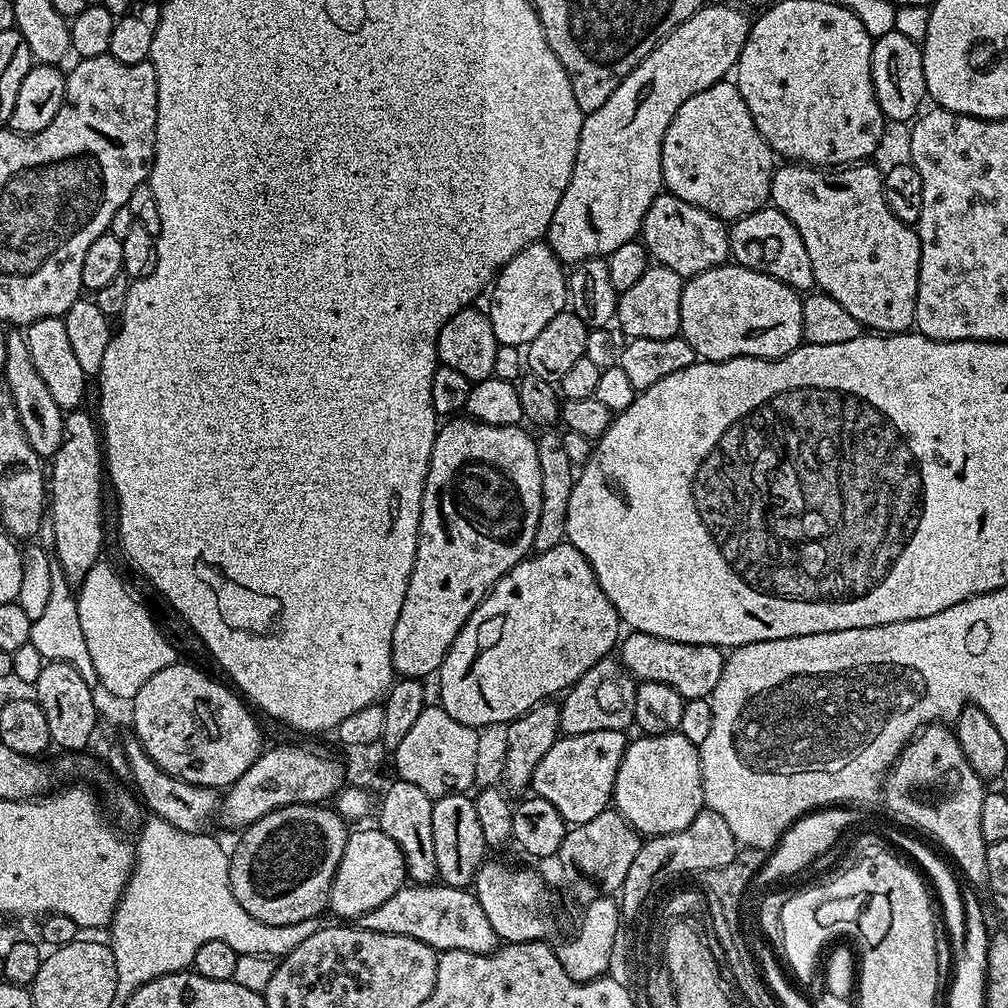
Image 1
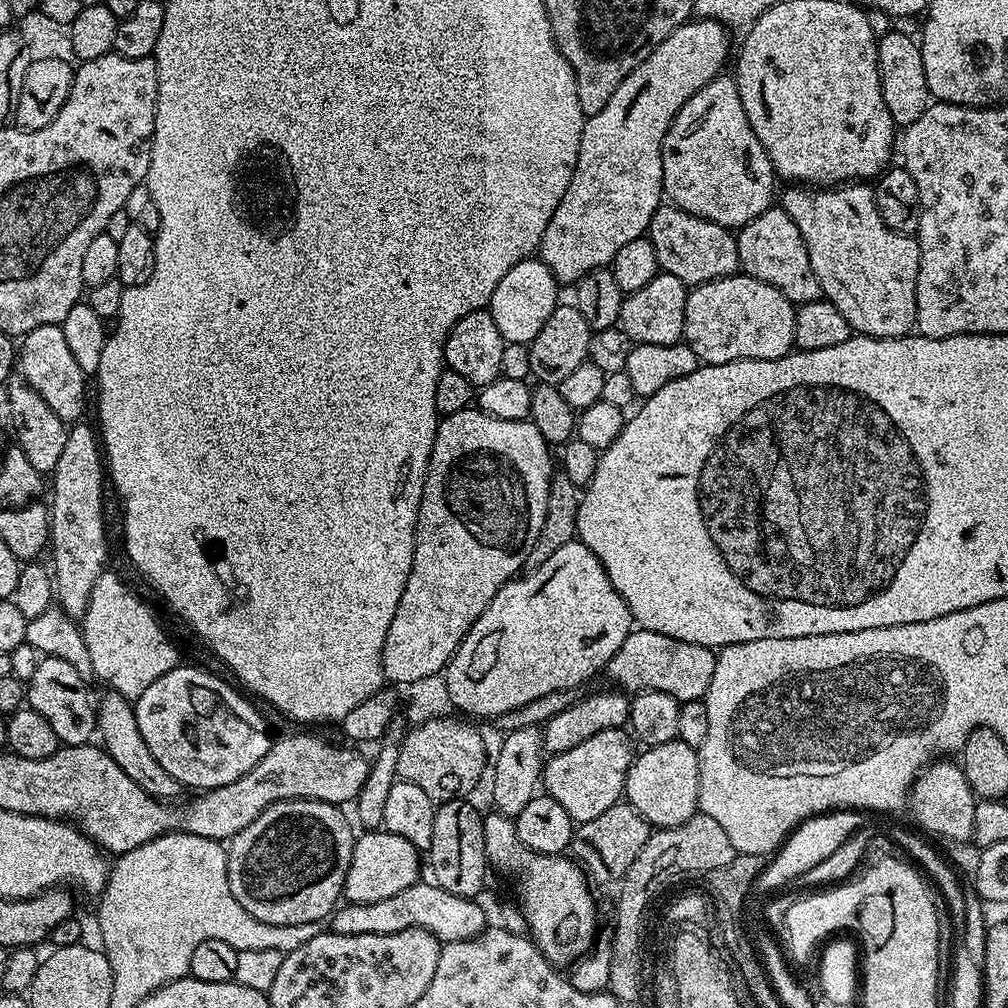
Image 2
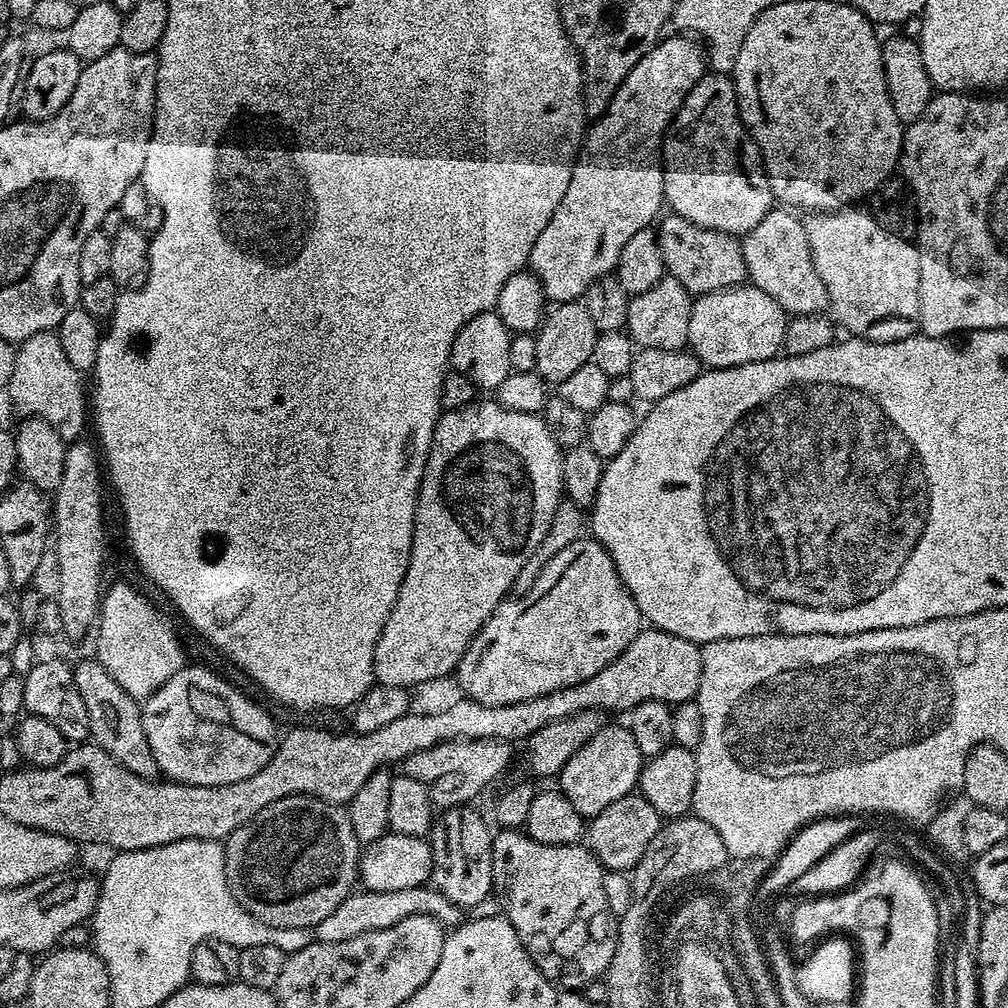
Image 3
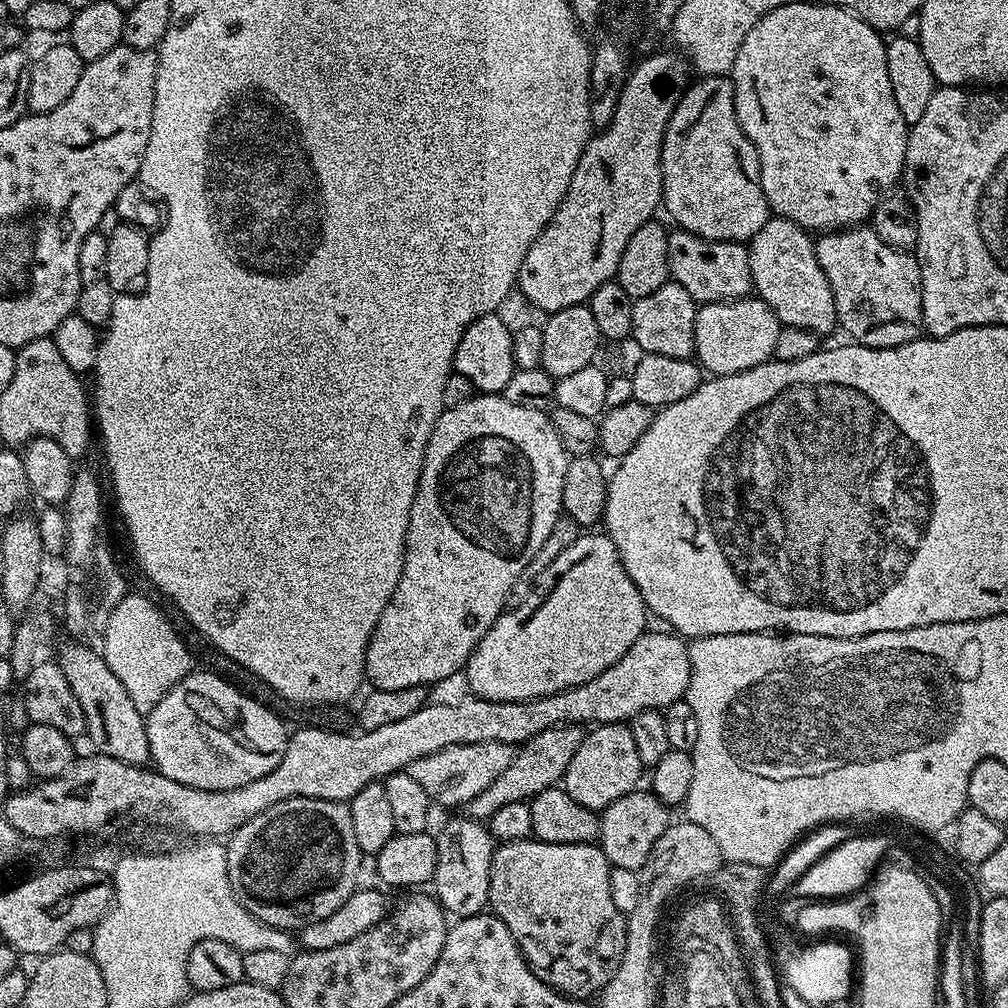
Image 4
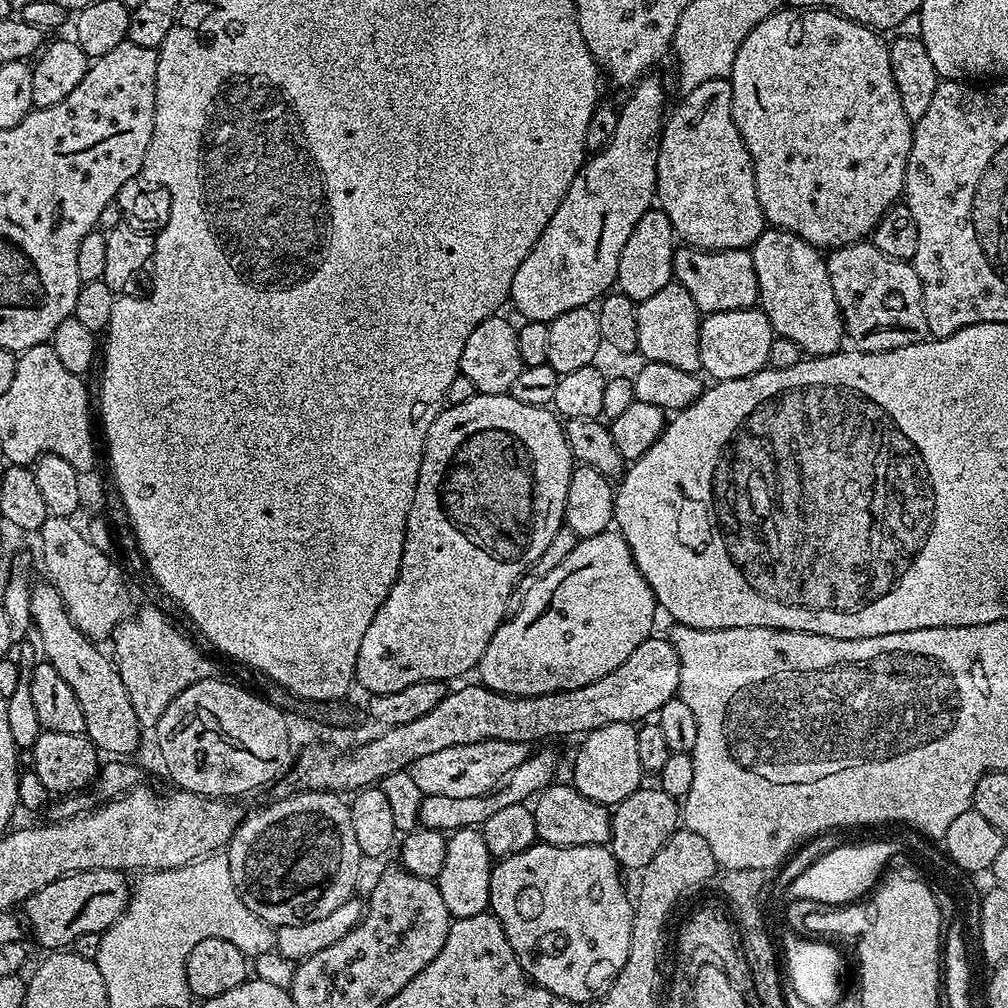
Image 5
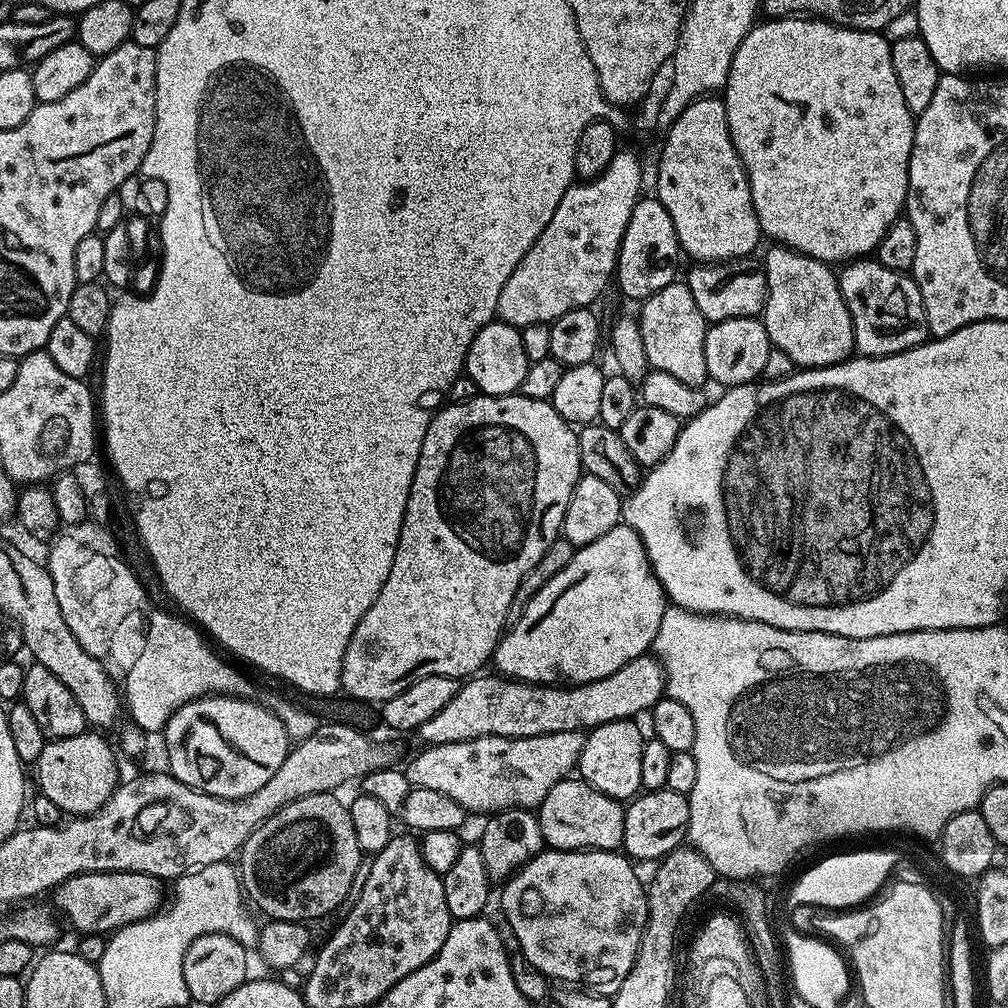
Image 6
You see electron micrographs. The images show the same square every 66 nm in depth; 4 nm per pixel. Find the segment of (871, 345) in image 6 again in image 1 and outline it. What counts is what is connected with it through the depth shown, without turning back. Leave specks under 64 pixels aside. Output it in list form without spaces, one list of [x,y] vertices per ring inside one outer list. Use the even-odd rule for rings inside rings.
[[[784,162],[772,173],[771,207],[778,209],[802,234],[810,266],[814,266],[815,287],[855,318],[865,329],[876,334],[906,332],[916,318],[918,270],[920,269],[920,235],[915,227],[904,224],[886,206],[884,178],[872,162],[856,162],[851,166],[813,166]]]

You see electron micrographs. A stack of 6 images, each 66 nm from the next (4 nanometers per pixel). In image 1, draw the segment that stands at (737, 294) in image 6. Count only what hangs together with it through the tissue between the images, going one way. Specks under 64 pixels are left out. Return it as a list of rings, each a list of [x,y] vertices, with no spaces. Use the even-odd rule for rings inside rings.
[[[664,190],[654,198],[654,202],[650,202],[650,210],[646,210],[646,218],[640,227],[640,236],[649,257],[656,264],[687,278],[729,263],[728,230],[729,225],[714,214],[698,206],[690,206],[690,202],[682,202],[682,198]]]

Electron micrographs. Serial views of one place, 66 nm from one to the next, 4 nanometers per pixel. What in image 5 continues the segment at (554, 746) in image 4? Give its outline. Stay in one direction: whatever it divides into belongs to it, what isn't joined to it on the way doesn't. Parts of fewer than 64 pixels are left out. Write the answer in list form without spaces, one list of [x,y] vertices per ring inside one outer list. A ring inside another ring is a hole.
[[[552,746],[537,747],[528,759],[523,760],[514,770],[510,770],[510,774],[506,774],[498,781],[493,791],[481,796],[474,798],[446,798],[446,794],[425,796],[420,807],[420,824],[445,834],[451,834],[463,828],[479,829],[491,816],[498,814],[498,810],[506,810],[506,806],[518,806],[531,801],[557,779],[556,767],[559,766],[560,760],[556,757],[555,750],[548,747]]]

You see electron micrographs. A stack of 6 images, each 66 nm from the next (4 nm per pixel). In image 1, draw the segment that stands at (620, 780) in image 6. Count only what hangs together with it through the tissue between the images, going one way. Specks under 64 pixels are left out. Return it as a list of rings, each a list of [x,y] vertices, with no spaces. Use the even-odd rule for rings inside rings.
[[[590,730],[590,734],[561,735],[542,754],[542,762],[532,775],[531,791],[546,798],[550,806],[562,814],[564,823],[569,826],[585,824],[590,818],[609,811],[612,804],[614,782],[618,778],[618,766],[622,766],[624,751],[630,740],[618,730]]]

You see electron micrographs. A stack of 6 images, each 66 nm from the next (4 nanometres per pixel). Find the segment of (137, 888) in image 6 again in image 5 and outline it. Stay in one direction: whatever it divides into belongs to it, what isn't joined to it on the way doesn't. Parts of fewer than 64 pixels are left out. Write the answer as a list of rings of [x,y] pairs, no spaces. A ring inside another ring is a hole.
[[[86,870],[58,878],[22,905],[27,931],[44,950],[64,950],[82,934],[103,933],[128,909],[130,880],[114,870]]]

